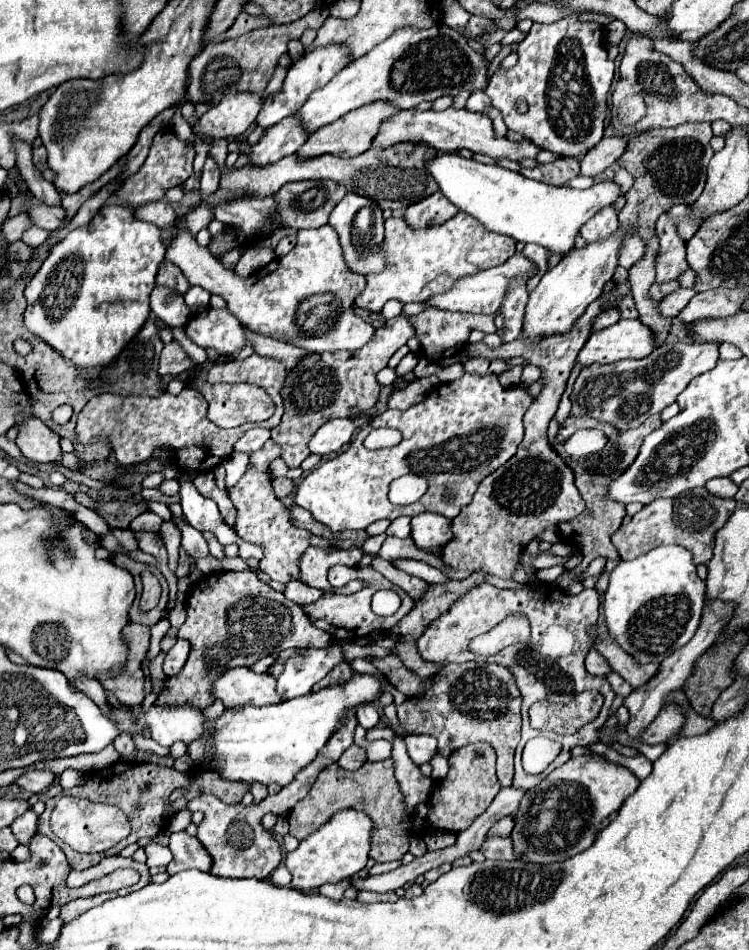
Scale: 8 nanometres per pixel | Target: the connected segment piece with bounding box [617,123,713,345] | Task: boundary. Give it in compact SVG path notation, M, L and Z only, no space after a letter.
M683 123L683 125L677 125L677 127L671 127L671 129L655 129L651 133L641 133L641 135L635 135L629 139L627 143L627 149L625 153L619 157L617 165L627 169L633 177L635 177L635 183L631 187L631 191L627 193L625 197L625 207L621 209L619 213L619 223L621 225L637 225L635 229L635 235L639 237L645 243L645 255L639 263L635 263L631 269L629 269L629 281L631 281L631 287L633 287L633 299L637 303L637 311L639 311L639 319L649 325L655 333L657 333L657 345L661 345L669 333L669 327L671 327L671 319L663 319L659 317L657 313L657 303L651 301L647 297L647 289L655 283L655 253L659 249L659 241L657 241L657 235L655 235L655 221L661 213L669 211L673 205L677 203L689 203L689 201L695 201L701 191L703 191L703 185L705 185L705 177L707 177L707 163L711 161L713 157L713 149L709 145L709 141L713 138L713 131L711 123Z

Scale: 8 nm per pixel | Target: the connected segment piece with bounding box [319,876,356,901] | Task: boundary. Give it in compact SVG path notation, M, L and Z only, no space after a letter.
M355 877L346 878L337 884L325 884L319 888L319 893L334 901L340 901L344 897L345 890L351 886L351 881Z

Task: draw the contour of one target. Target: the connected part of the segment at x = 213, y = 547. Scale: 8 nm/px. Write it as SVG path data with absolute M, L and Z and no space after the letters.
M202 532L202 534L208 543L210 554L217 559L224 559L224 546L217 541L217 538L214 536L214 534L209 532Z

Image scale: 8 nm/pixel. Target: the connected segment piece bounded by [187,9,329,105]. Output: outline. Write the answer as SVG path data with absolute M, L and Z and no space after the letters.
M315 9L307 13L307 17L291 23L291 25L271 25L271 27L259 27L253 29L241 37L221 41L221 43L209 43L203 47L203 51L191 61L189 65L189 87L187 93L191 95L191 103L209 103L217 105L227 93L263 93L279 57L287 51L287 43L291 39L299 39L305 29L319 29L323 21L329 17L329 9Z

